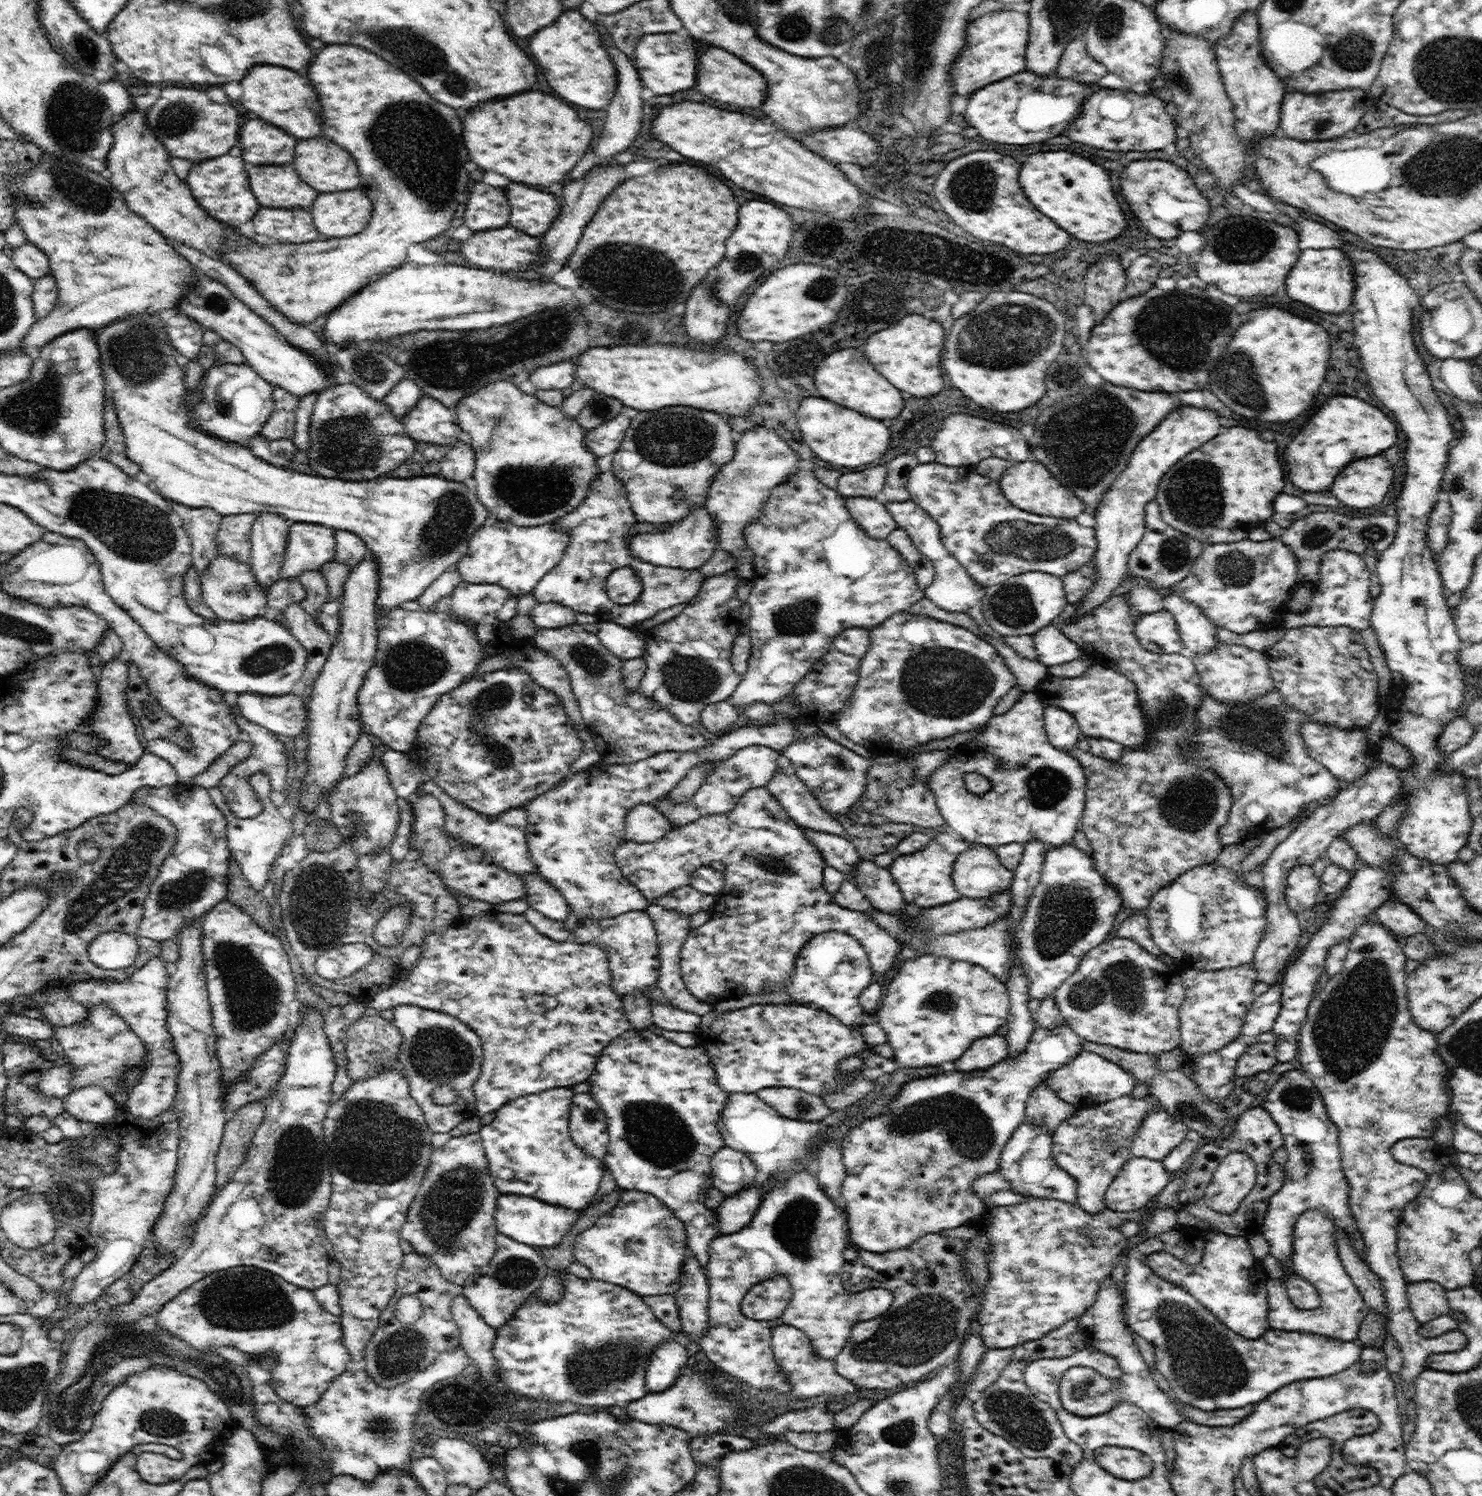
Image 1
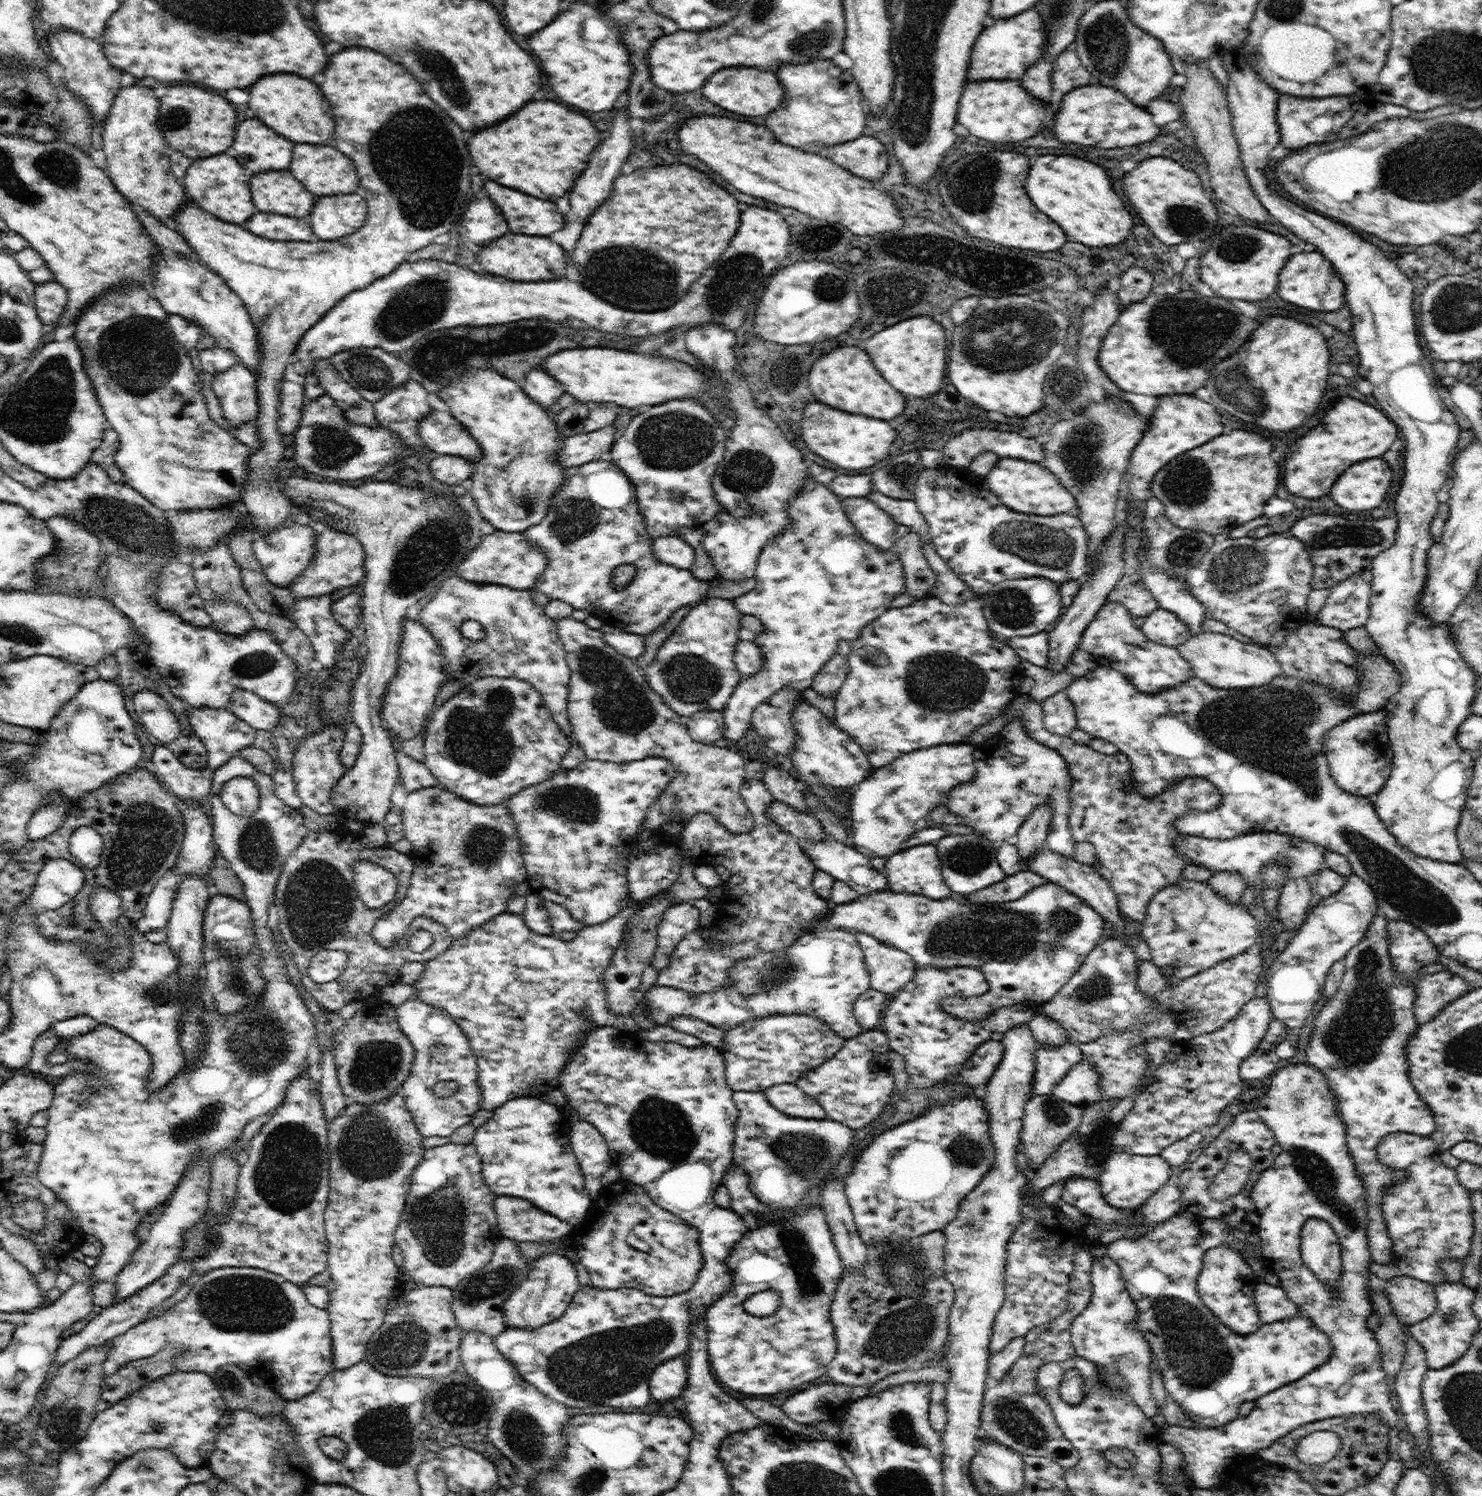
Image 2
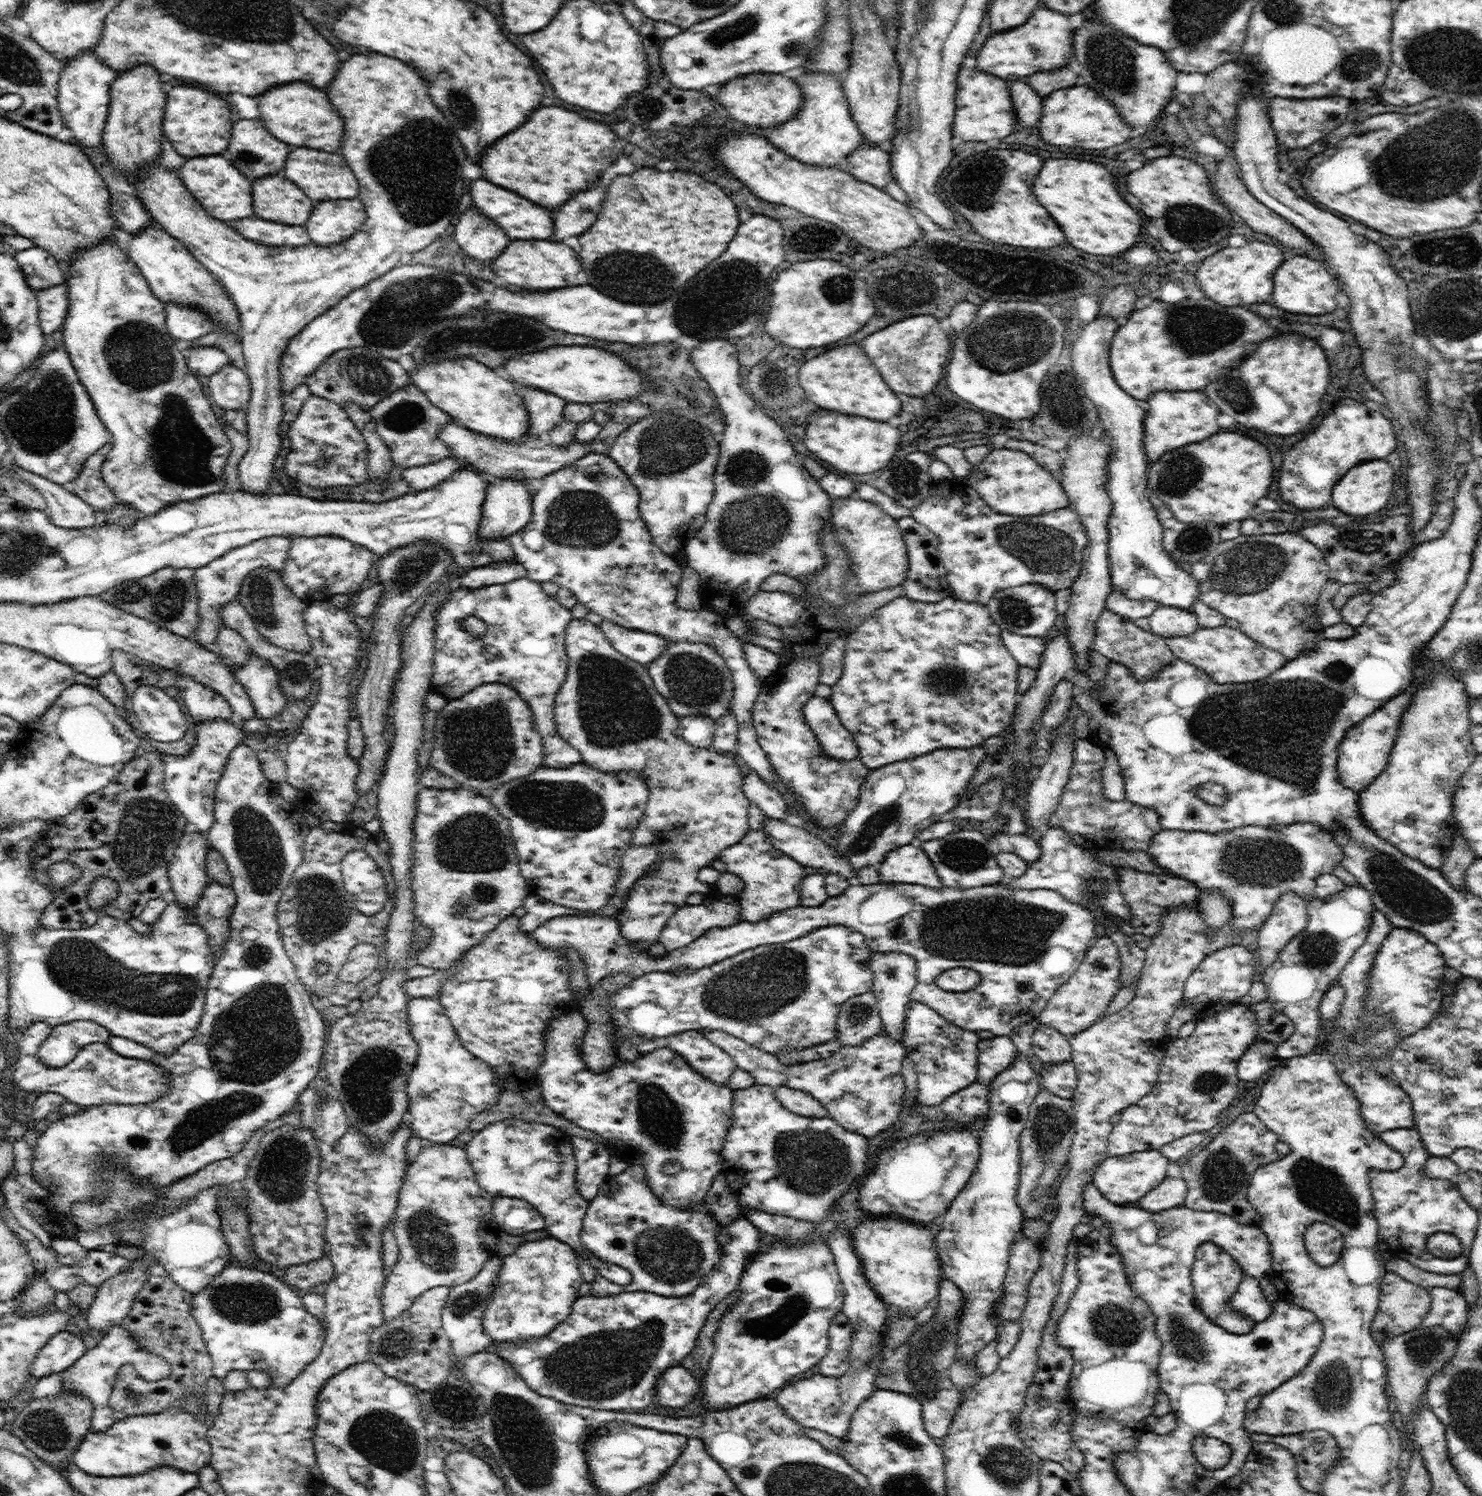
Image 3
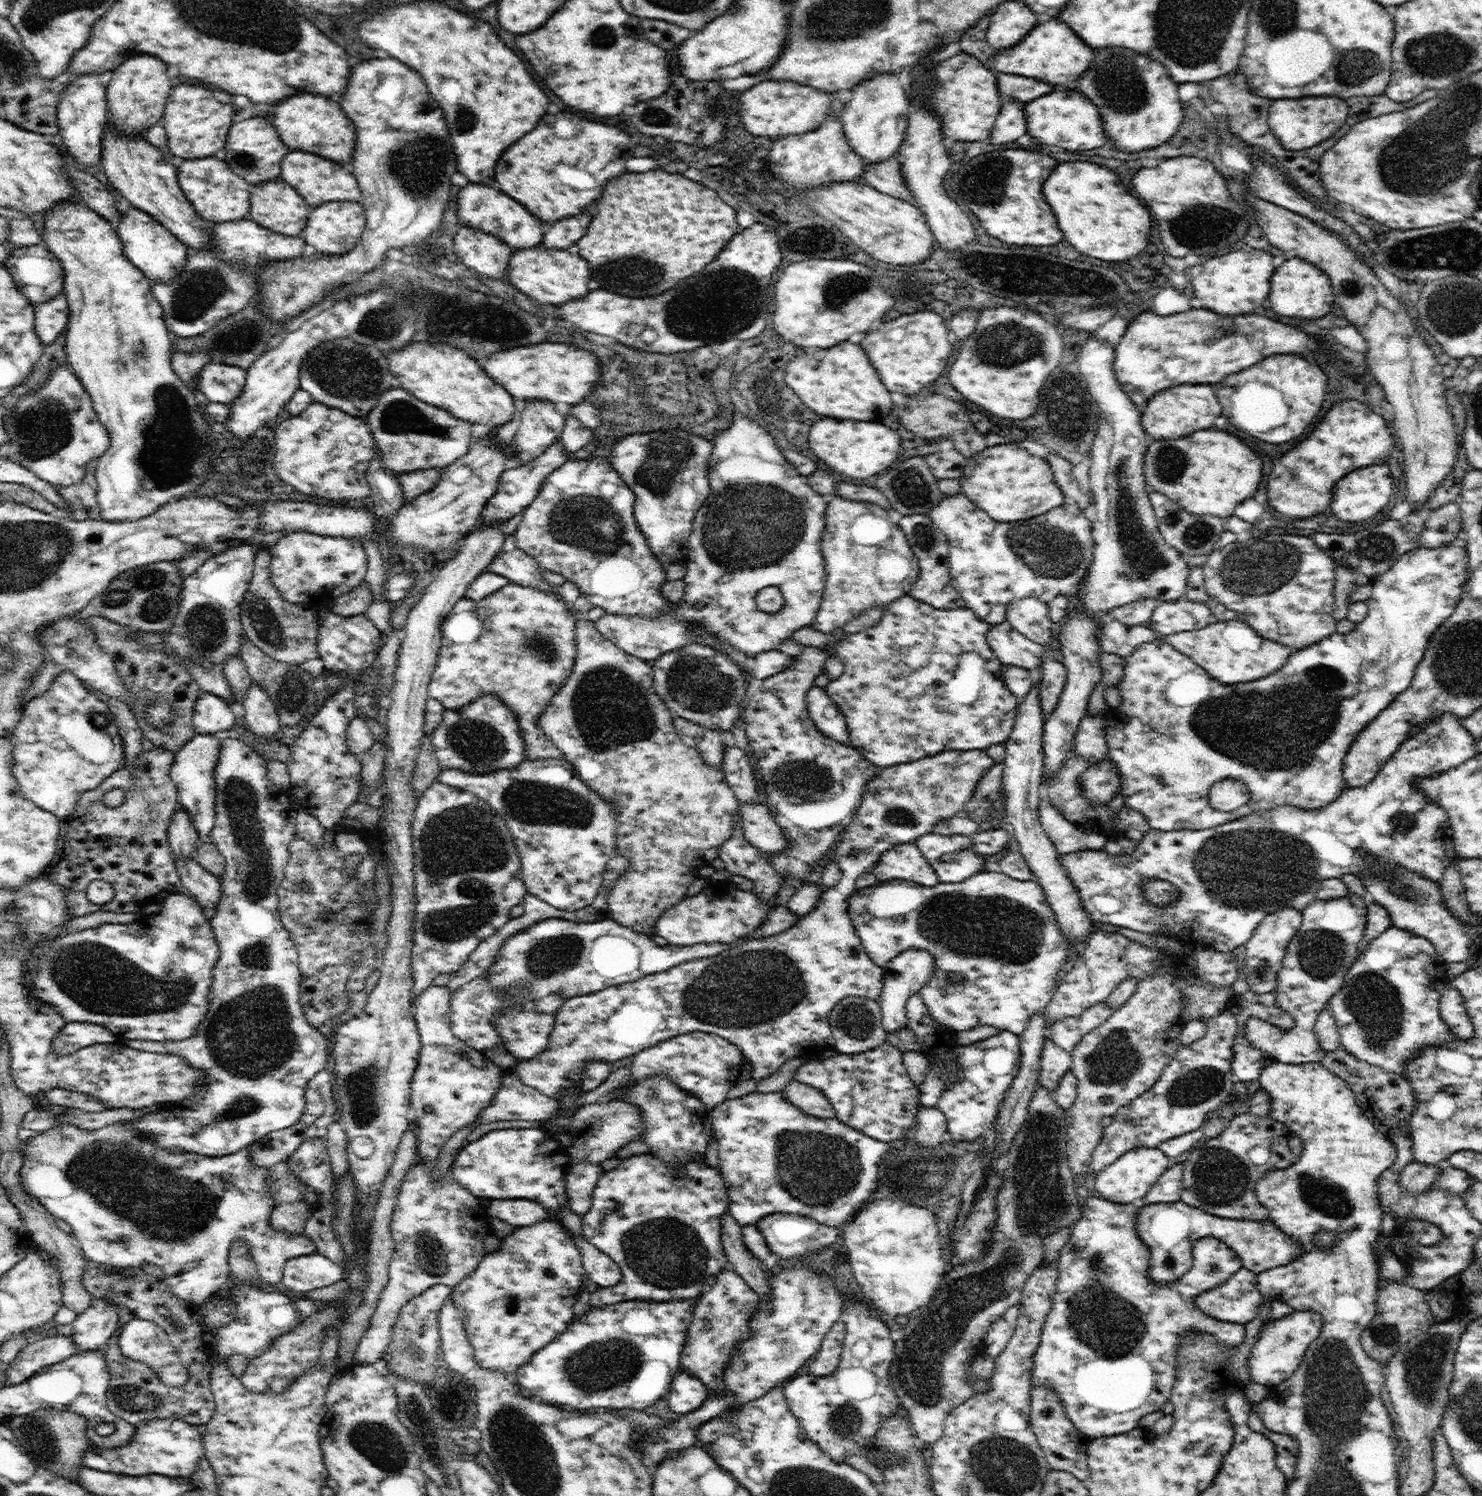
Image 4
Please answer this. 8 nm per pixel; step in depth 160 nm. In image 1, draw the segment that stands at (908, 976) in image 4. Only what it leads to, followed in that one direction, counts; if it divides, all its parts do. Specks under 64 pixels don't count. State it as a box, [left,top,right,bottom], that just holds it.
[615,786,903,1004]

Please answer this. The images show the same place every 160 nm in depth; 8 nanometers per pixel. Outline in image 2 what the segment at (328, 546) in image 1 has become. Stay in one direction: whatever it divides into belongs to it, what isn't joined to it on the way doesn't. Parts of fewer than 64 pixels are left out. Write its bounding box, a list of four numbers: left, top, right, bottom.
[252,523,319,587]

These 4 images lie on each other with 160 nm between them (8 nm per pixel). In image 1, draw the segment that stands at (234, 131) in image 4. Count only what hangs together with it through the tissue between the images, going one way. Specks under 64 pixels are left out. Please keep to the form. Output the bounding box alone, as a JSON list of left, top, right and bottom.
[240,118,296,164]

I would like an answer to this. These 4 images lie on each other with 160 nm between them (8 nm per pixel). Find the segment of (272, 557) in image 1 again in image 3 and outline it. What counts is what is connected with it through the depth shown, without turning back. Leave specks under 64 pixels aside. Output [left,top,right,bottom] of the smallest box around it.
[127,52,468,494]

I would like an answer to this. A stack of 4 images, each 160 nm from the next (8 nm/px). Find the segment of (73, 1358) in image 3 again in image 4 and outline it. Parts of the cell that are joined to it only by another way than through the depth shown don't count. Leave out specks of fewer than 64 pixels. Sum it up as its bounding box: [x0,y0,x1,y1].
[3,1334,78,1385]

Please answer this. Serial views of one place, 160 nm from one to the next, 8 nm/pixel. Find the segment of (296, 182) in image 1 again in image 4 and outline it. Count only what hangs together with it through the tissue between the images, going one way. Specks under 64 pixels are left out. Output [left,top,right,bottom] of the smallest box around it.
[249,180,312,235]

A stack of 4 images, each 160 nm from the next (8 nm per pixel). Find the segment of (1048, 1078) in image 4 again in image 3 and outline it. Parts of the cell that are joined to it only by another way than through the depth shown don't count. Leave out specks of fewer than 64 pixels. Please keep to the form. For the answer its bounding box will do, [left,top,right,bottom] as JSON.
[1032,1025,1072,1064]

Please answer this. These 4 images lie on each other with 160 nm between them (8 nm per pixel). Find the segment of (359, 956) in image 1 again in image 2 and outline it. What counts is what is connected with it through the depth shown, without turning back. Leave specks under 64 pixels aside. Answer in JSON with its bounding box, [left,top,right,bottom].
[307,950,348,984]

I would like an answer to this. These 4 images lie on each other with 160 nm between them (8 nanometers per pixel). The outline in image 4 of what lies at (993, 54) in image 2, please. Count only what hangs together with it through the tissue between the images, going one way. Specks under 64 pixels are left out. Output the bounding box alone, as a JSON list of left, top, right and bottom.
[993,18,1094,88]

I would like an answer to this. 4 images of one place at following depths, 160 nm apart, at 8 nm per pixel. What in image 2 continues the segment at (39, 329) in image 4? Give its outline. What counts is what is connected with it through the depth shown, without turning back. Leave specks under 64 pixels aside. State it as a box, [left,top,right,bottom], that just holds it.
[35,281,67,329]

